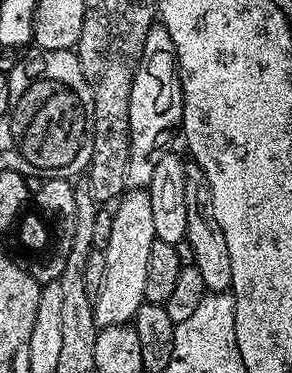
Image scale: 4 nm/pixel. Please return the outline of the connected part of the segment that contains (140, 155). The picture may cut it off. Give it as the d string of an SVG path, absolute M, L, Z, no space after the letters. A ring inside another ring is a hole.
M156 22L152 24L149 34L145 34L145 46L143 47L143 53L141 54L141 62L137 66L135 71L135 77L133 78L133 90L129 94L129 134L131 135L131 141L129 142L129 166L127 167L127 188L142 188L146 189L148 182L153 178L153 170L157 167L157 162L161 162L164 152L168 151L169 145L167 144L171 140L171 135L176 135L177 129L183 123L183 87L179 81L179 64L175 60L175 47L173 46L173 38L169 38L169 30L165 30L162 23Z

